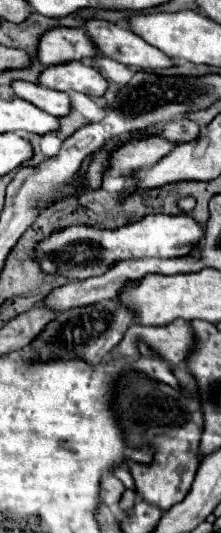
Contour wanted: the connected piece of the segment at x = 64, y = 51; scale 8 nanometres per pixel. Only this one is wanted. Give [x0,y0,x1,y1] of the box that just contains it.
[39,28,99,66]

